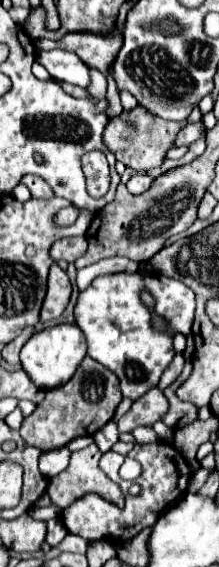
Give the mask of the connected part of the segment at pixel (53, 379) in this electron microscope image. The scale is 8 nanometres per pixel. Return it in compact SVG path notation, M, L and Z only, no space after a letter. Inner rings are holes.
M56 325L40 333L34 333L20 353L22 369L28 373L32 383L42 391L68 383L68 379L72 379L76 367L82 363L84 357L86 357L86 339L78 325Z

